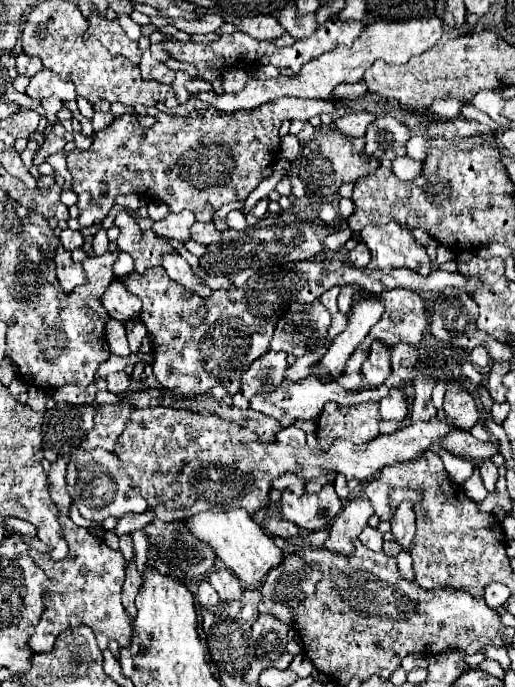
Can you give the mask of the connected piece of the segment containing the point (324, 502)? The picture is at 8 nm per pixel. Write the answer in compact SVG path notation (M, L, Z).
M326 484L320 494L298 496L292 494L290 490L282 492L284 518L308 532L330 528L340 510L342 510L342 500L338 498L332 484Z

